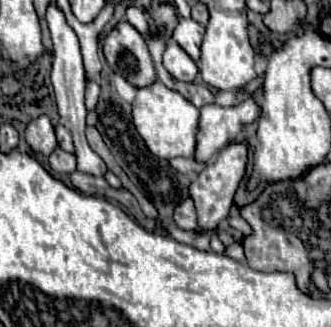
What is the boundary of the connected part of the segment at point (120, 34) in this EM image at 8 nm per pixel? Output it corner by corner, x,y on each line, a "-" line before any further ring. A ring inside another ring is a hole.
119,22
117,28
111,30
105,38
103,52
111,70
135,88
147,88
157,82
147,44
129,22

